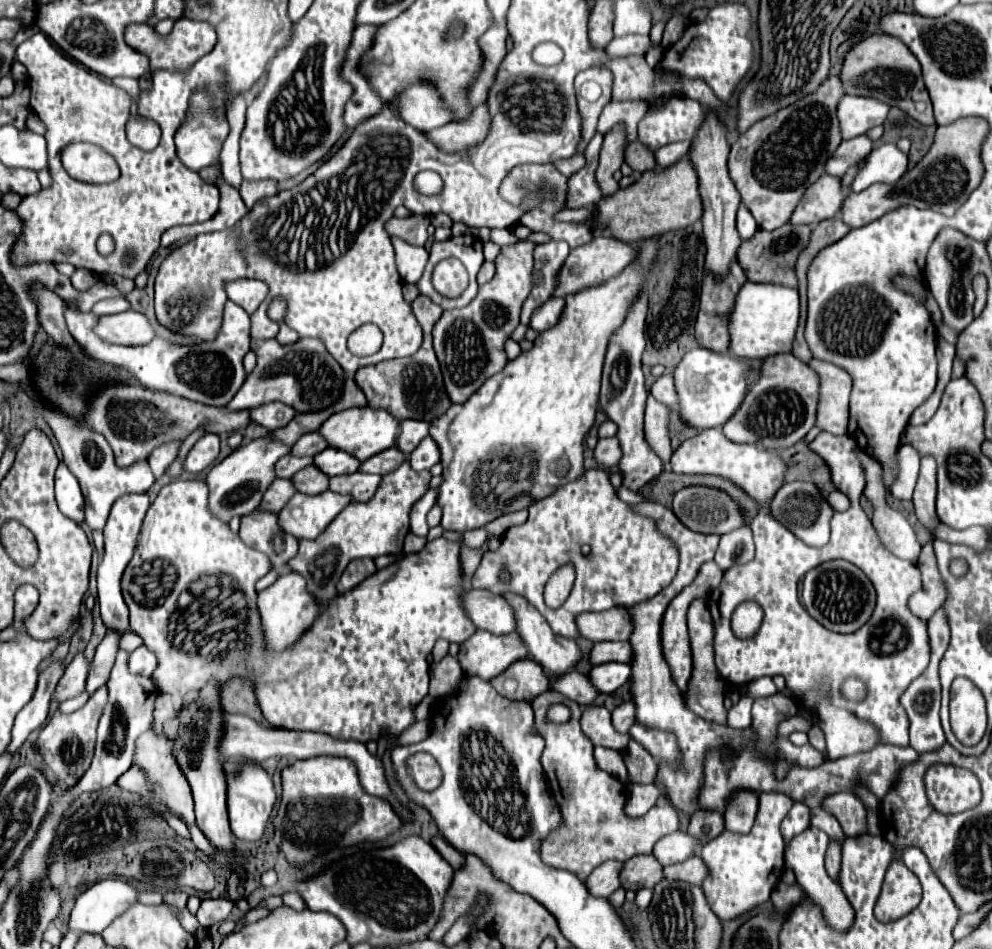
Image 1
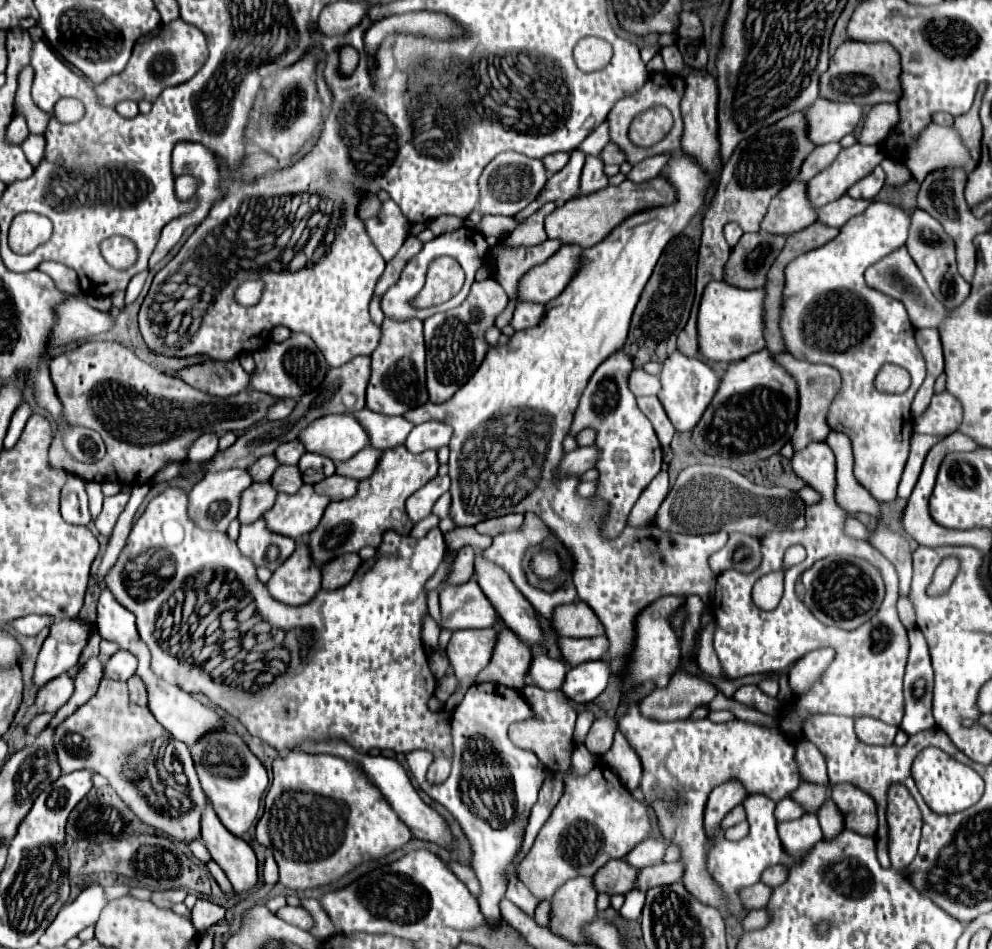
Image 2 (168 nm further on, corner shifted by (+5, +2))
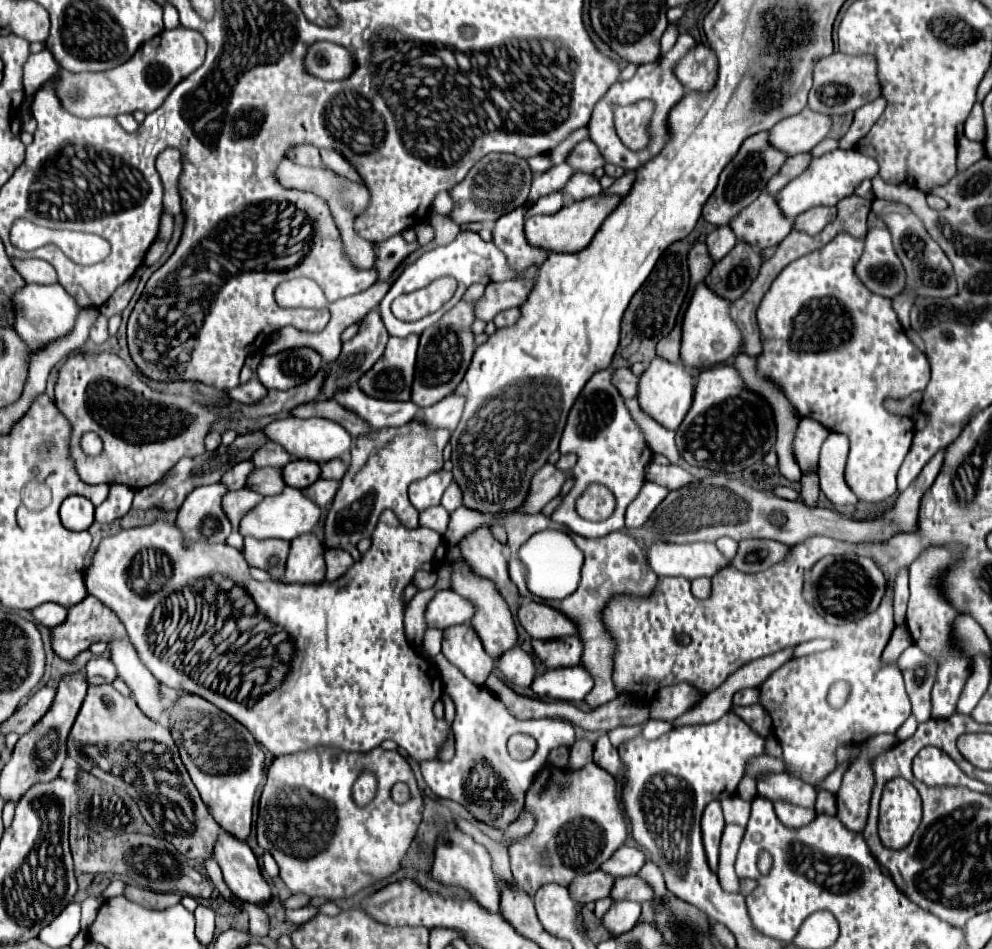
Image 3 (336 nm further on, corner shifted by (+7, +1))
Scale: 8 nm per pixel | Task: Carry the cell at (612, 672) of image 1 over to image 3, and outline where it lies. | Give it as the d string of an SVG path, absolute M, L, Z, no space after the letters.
M583 666L561 668L561 670L547 670L545 674L533 680L531 690L539 698L553 698L553 700L567 700L577 702L587 696L593 688L593 678L585 672Z

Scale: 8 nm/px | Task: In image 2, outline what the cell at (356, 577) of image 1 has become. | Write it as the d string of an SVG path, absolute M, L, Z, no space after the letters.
M357 553L341 555L339 559L333 559L331 563L323 565L323 589L339 589L351 581L355 571L361 565L361 557Z

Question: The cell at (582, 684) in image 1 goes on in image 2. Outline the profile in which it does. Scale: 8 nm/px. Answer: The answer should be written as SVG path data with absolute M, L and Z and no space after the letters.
M535 655L531 661L531 671L527 675L527 685L541 687L545 691L559 691L565 683L567 667L563 661L551 659L547 655Z

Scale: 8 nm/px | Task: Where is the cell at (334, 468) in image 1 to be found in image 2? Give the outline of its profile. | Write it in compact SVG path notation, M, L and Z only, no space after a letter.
M305 453L299 459L299 469L303 471L303 481L309 485L315 485L319 481L323 481L325 477L335 475L335 463L323 455L315 455L315 453Z

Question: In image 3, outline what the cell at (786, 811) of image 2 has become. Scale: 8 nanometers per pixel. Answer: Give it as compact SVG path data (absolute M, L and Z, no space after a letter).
M767 774L757 780L759 796L769 800L789 800L791 804L813 808L817 800L817 790L789 774Z

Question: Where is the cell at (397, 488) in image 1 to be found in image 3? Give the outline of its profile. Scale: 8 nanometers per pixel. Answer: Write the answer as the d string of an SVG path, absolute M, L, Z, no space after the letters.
M419 416L405 426L381 428L369 432L367 436L357 438L351 450L349 470L343 476L343 484L327 514L323 536L325 546L347 550L351 556L359 554L357 542L373 534L377 518L385 508L393 510L405 526L417 528L419 512L409 502L407 486L443 468L443 448L447 446L449 438L451 438L449 430L427 428Z

